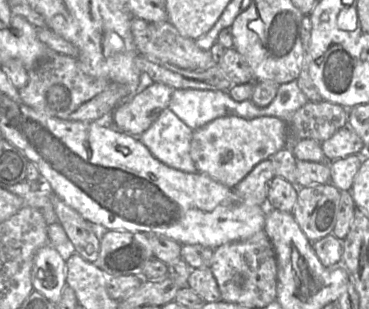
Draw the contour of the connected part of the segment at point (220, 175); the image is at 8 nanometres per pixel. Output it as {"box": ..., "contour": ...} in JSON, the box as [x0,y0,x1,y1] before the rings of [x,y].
{"box":[190,116,287,188],"contour":[[[225,116],[212,120],[193,131],[190,155],[198,172],[207,174],[228,188],[234,187],[261,161],[287,147],[287,123],[285,120],[260,116],[246,119]]]}

